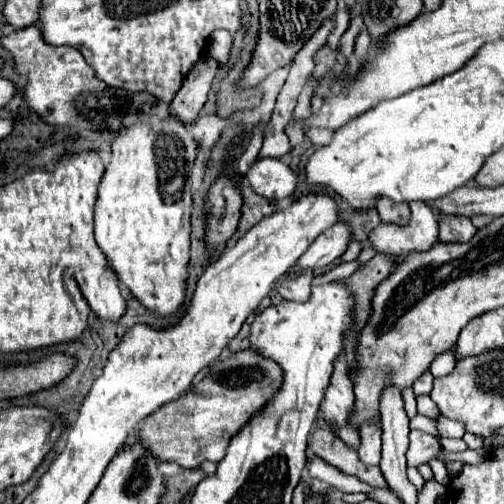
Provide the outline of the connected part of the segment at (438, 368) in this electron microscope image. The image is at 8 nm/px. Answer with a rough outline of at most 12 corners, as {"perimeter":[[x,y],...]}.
{"perimeter":[[454,349],[440,353],[432,361],[430,371],[434,377],[452,373]]}

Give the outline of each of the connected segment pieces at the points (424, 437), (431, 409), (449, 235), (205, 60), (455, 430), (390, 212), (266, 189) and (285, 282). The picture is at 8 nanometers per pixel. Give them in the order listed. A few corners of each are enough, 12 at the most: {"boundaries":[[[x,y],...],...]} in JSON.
{"boundaries":[[[410,431],[408,467],[418,467],[442,453],[440,441]],[[416,395],[418,413],[436,419],[440,415],[430,395]],[[442,217],[438,241],[470,241],[476,227],[468,217]],[[202,55],[170,109],[192,123],[206,103],[218,61]],[[438,417],[440,437],[464,435],[464,425],[446,417]],[[378,199],[376,211],[384,223],[406,223],[408,203]],[[258,159],[246,173],[270,201],[296,191],[296,173],[280,159]],[[310,269],[276,281],[276,291],[288,301],[306,301]]]}

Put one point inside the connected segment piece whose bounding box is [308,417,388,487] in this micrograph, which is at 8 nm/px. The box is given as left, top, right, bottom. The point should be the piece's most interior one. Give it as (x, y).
(324, 444)

